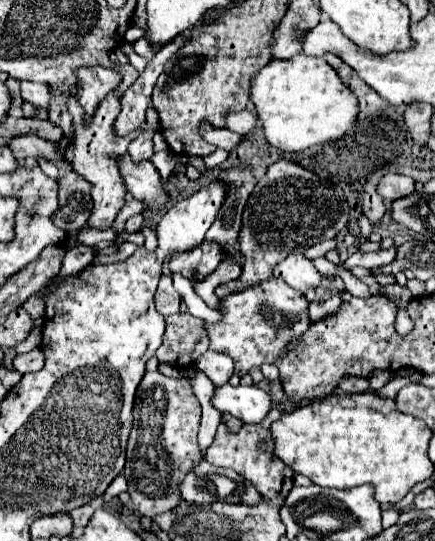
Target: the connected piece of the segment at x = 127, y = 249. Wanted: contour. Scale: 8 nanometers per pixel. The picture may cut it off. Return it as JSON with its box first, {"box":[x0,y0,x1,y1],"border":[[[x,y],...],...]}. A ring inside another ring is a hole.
{"box":[92,242,138,265],"border":[[[131,242],[124,243],[122,244],[121,247],[119,247],[118,252],[116,254],[100,255],[92,261],[92,265],[96,265],[99,263],[112,264],[119,261],[124,261],[128,259],[137,250],[137,248],[138,246],[134,243]]]}

